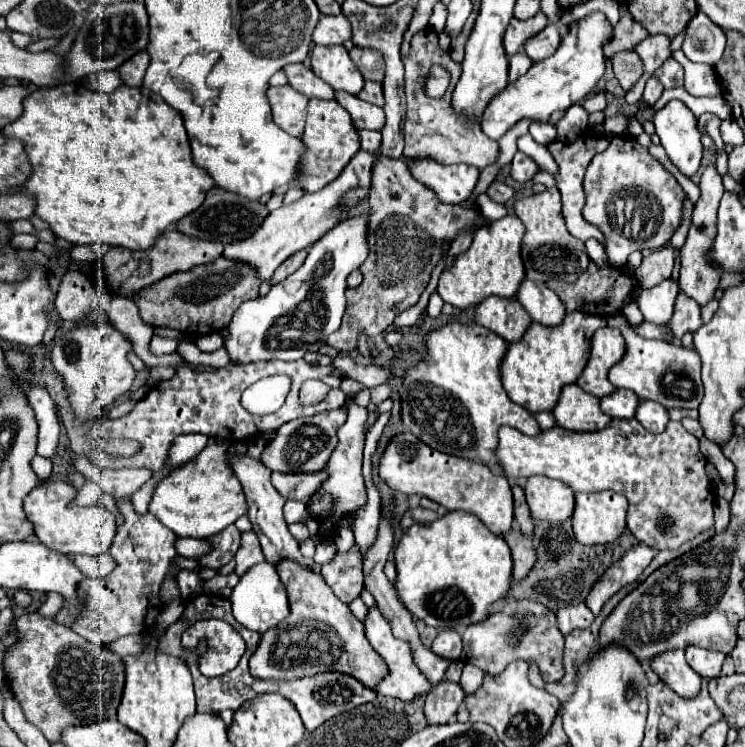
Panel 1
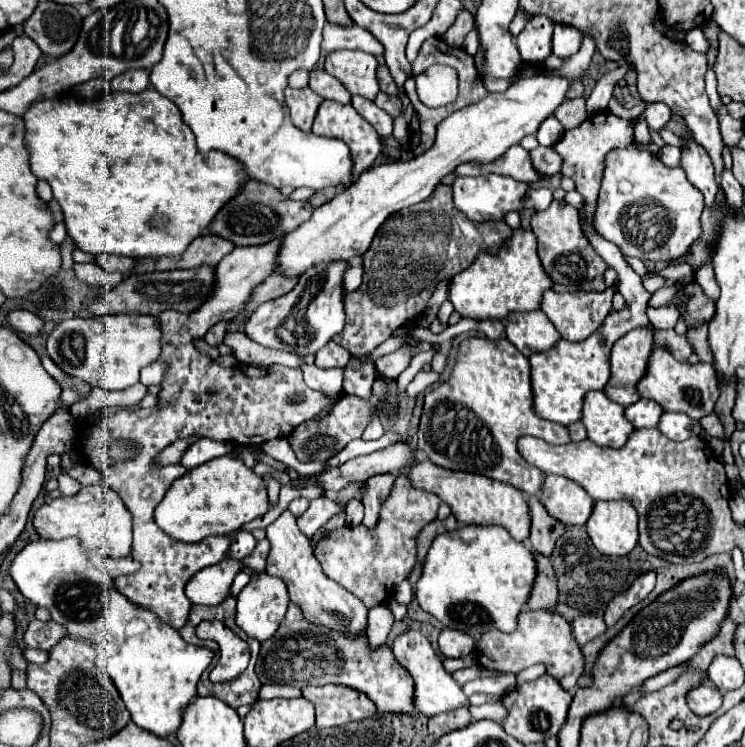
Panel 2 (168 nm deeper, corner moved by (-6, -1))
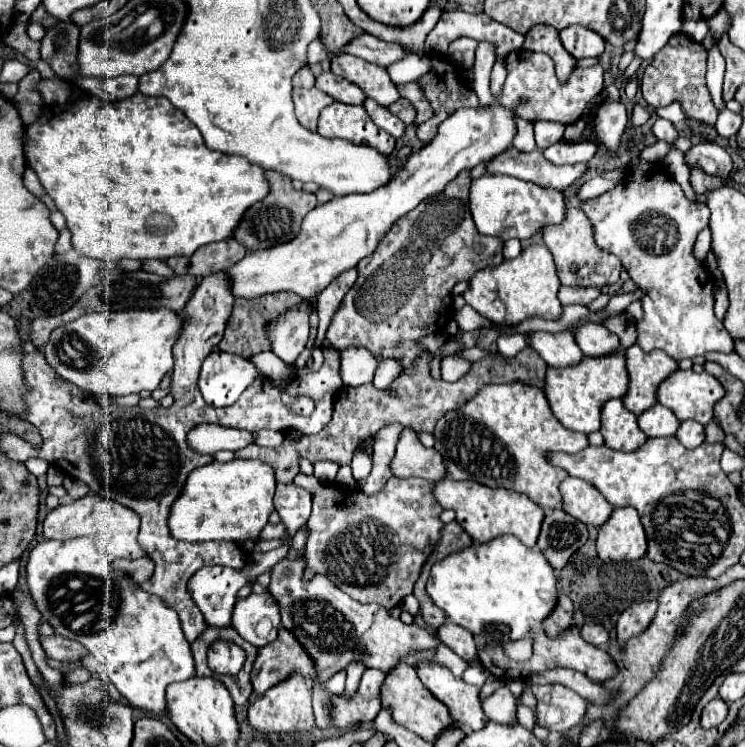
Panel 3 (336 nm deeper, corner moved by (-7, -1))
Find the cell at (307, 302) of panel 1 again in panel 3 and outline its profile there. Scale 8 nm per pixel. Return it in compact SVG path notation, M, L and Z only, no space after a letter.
M311 301L299 305L297 309L291 309L287 315L279 317L279 321L271 323L269 325L269 331L273 331L271 335L271 343L273 343L273 353L285 361L285 363L295 363L295 359L301 355L301 351L305 349L305 343L307 343L307 337L309 337L309 315L311 315Z

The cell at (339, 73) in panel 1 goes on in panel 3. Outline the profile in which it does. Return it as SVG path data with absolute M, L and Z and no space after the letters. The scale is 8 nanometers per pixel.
M347 53L337 55L335 59L331 59L331 71L359 85L367 93L367 97L375 99L383 107L393 105L401 97L385 67L363 61L359 57L353 57Z

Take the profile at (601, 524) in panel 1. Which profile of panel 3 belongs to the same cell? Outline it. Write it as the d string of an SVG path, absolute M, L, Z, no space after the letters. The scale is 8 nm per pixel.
M631 507L615 509L611 519L599 527L597 555L601 561L637 561L647 553L647 537L639 521L639 513Z

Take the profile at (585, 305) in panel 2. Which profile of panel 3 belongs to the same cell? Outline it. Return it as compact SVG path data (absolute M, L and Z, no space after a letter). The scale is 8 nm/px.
M595 323L581 325L575 331L575 339L577 339L577 345L583 349L583 353L589 357L605 357L605 355L613 355L619 349L623 349L615 333Z

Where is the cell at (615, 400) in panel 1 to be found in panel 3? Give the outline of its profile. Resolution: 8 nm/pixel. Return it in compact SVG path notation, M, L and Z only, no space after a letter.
M659 403L645 411L643 415L639 415L637 421L647 437L673 437L681 425L681 421L671 413L671 409Z

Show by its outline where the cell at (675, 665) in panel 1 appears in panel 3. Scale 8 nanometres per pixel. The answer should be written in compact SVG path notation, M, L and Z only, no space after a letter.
M713 699L705 709L703 709L703 715L701 715L701 727L703 729L711 729L711 727L717 727L725 721L729 713L729 707L725 701L719 701L719 699Z

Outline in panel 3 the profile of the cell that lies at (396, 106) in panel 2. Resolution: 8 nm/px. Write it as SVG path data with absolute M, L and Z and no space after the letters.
M399 99L397 103L393 103L393 105L389 107L389 111L395 113L395 115L397 115L403 123L407 123L407 125L413 125L413 123L415 123L417 111L415 111L415 107L413 107L407 99Z

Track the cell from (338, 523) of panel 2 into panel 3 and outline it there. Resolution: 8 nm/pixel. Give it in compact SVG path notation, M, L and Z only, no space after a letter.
M283 543L279 549L275 551L269 551L269 553L253 553L253 559L241 569L241 571L235 571L231 567L203 567L199 569L199 573L195 573L189 581L189 593L191 597L195 599L197 607L201 609L201 613L205 615L205 621L213 627L229 627L231 625L231 613L233 613L233 605L235 605L235 595L237 591L251 579L251 577L257 577L261 573L267 573L277 561L285 559L289 553L289 543Z

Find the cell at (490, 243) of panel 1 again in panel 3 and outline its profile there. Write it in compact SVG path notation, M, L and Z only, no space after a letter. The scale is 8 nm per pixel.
M531 245L511 261L503 261L499 267L483 269L469 281L469 291L463 293L467 305L499 327L515 327L529 317L541 317L557 321L563 315L557 291L561 287L553 257L545 245Z

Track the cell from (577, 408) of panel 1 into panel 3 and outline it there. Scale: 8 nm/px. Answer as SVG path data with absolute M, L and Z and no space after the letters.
M611 399L603 405L601 433L605 445L615 451L635 451L647 441L647 435L637 425L637 415L627 411L621 399Z

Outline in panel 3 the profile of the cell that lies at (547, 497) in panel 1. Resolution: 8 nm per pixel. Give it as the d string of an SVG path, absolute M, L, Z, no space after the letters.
M567 477L561 483L563 511L579 519L585 525L601 527L613 513L613 505L591 483L575 477Z

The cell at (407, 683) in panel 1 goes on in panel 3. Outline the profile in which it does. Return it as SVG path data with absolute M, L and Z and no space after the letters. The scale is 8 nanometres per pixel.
M421 661L417 665L417 675L421 683L449 707L451 717L457 719L463 727L479 731L489 721L481 709L479 687L467 685L463 679L457 679L447 667L433 665L429 661Z

